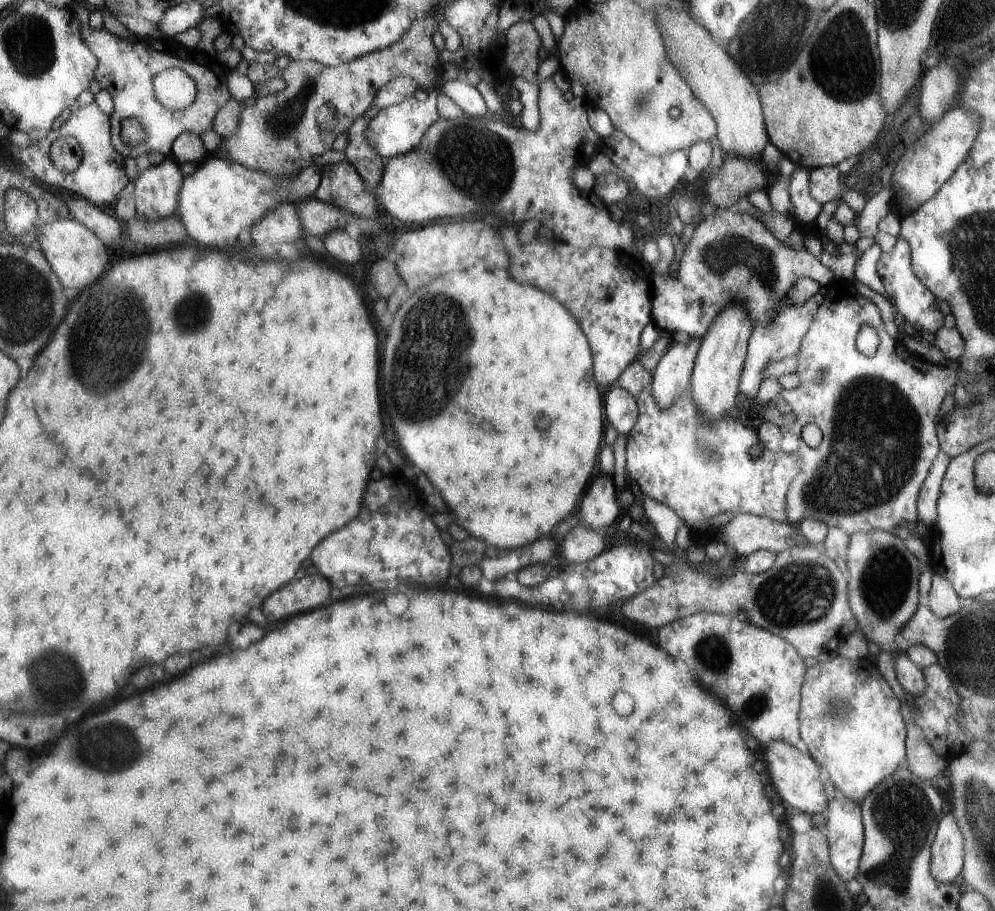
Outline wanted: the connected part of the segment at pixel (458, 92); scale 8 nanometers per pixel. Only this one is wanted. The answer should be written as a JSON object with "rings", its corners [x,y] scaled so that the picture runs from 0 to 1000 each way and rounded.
{"rings":[[[459,86],[453,90],[445,90],[443,99],[445,99],[445,105],[455,108],[469,123],[471,130],[487,130],[491,125],[489,123],[491,112],[487,112],[489,108],[485,108],[483,94],[475,94],[469,88]]]}

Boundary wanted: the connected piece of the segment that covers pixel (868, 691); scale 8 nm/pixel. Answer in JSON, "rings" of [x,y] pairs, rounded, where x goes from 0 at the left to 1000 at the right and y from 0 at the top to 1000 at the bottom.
{"rings":[[[871,718],[865,727],[855,727],[847,720],[839,720],[831,727],[821,727],[809,735],[805,751],[805,773],[803,773],[803,808],[813,823],[813,832],[827,845],[829,856],[833,856],[841,872],[865,880],[881,861],[895,852],[904,839],[910,834],[910,810],[912,797],[906,784],[906,771],[899,764],[891,746],[881,738],[881,720]]]}

